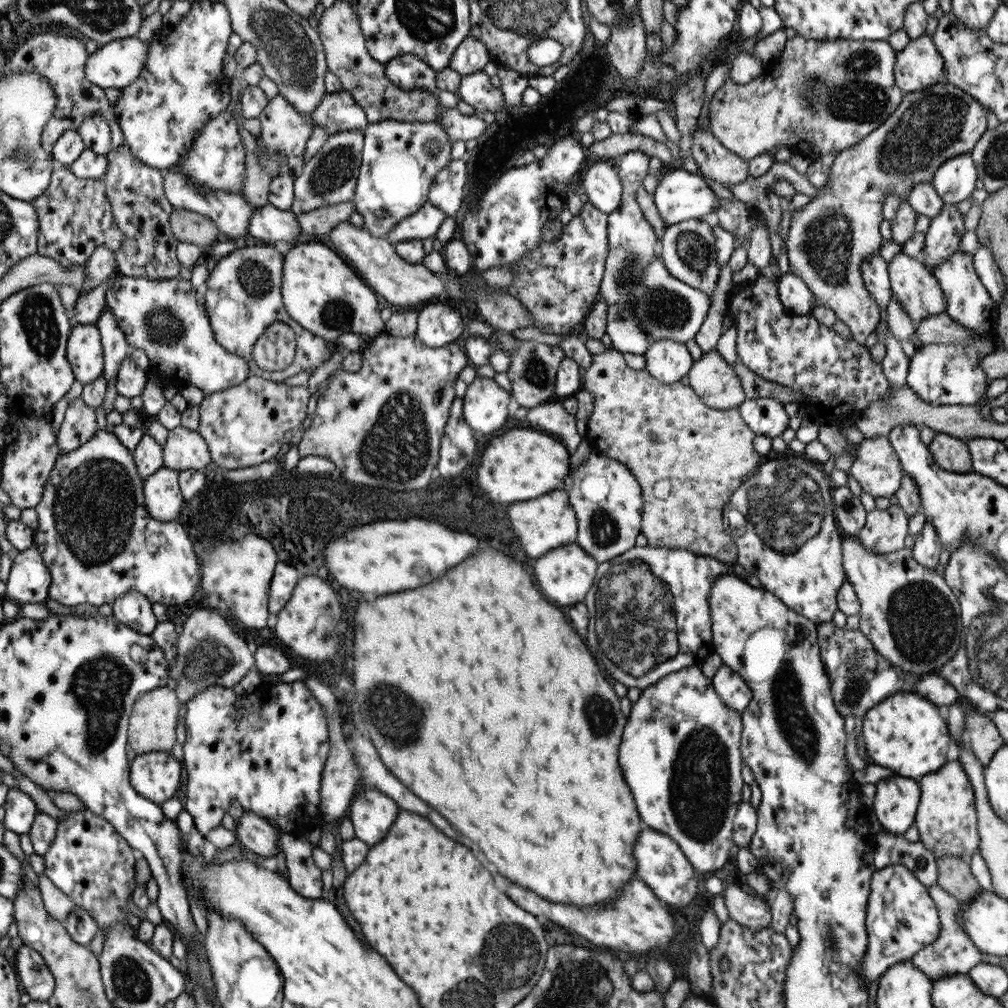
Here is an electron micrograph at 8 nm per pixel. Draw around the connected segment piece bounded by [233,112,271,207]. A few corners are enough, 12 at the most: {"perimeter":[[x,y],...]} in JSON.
{"perimeter":[[237,131],[245,154],[245,180],[240,194],[251,207],[267,204],[271,178],[260,166],[255,138]]}

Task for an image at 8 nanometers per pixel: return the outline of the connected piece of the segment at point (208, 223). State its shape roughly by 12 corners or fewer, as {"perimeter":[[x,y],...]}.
{"perimeter":[[173,208],[169,232],[177,242],[204,248],[220,239],[210,218]]}

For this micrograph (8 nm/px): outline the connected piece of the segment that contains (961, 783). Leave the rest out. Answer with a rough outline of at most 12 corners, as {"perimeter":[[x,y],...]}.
{"perimeter":[[960,762],[917,781],[914,823],[935,859],[978,850]]}

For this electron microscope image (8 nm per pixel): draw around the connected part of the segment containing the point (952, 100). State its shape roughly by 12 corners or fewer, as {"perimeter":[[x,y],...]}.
{"perimeter":[[904,93],[792,212],[788,272],[863,344],[882,204],[971,151],[987,109]]}

